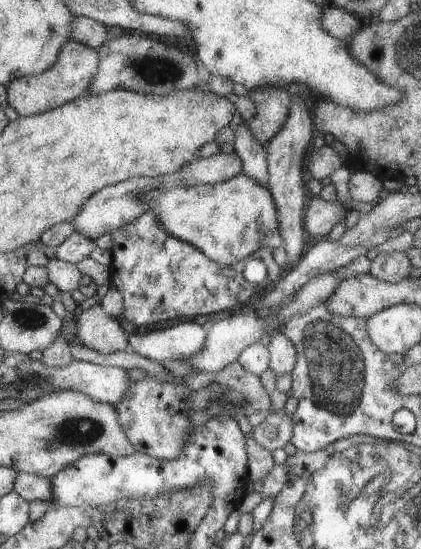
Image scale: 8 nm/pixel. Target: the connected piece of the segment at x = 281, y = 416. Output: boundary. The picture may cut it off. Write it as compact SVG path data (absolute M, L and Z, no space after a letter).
M286 410L270 411L264 422L253 428L252 436L256 442L272 452L276 448L284 448L288 442L291 442L292 426L294 422Z

